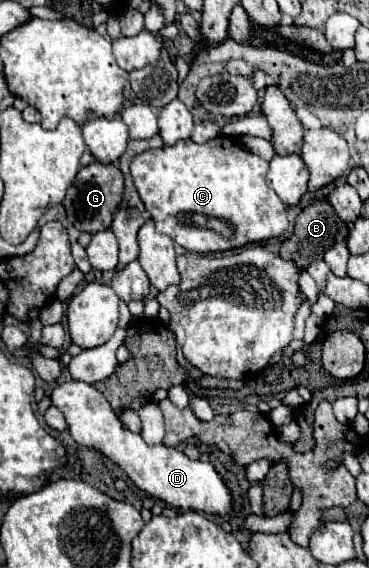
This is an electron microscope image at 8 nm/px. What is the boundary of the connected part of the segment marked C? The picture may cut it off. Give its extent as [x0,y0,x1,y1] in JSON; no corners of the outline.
[131,136,287,254]

